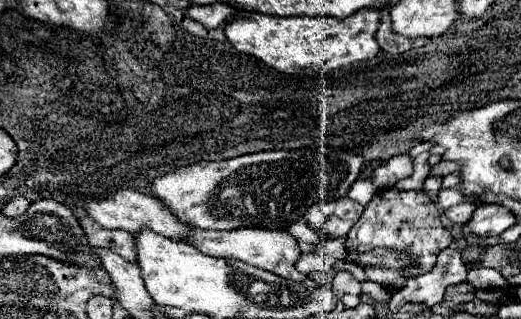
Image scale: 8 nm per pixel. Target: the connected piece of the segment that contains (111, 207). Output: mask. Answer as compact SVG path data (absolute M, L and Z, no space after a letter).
M132 189L118 191L116 195L102 199L102 201L94 199L90 205L86 205L86 211L98 225L104 225L104 229L124 229L132 235L136 235L144 227L148 227L148 229L152 229L164 237L182 239L182 237L188 237L188 233L192 229L192 225L180 221L170 209L166 209L166 205L160 199L156 199L152 195L144 195L140 191L132 191Z

